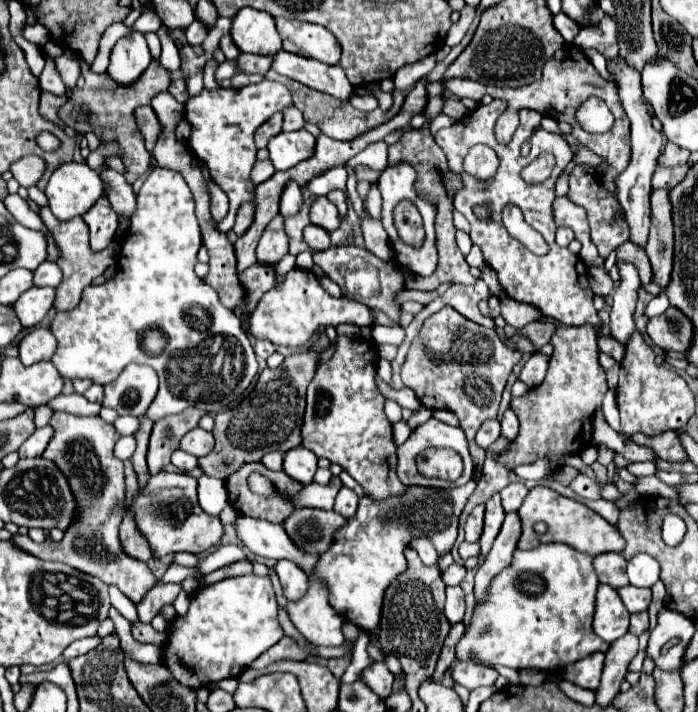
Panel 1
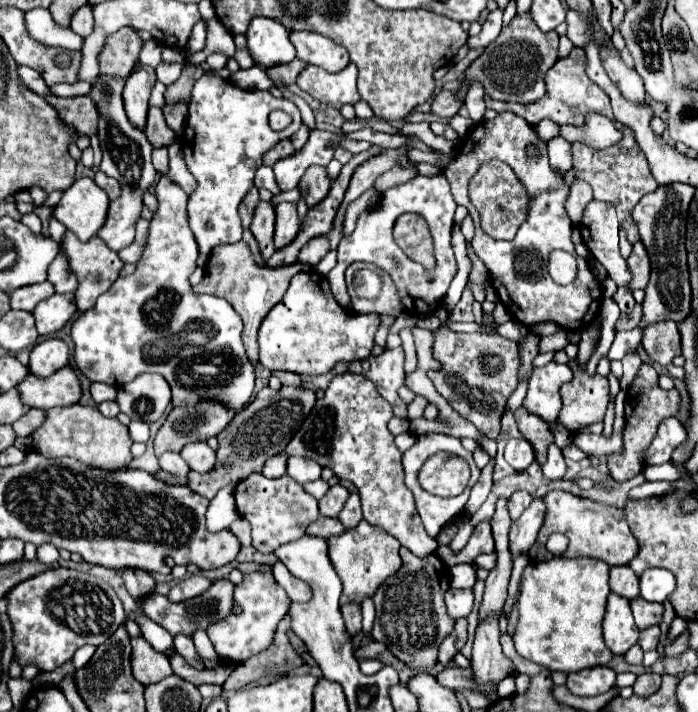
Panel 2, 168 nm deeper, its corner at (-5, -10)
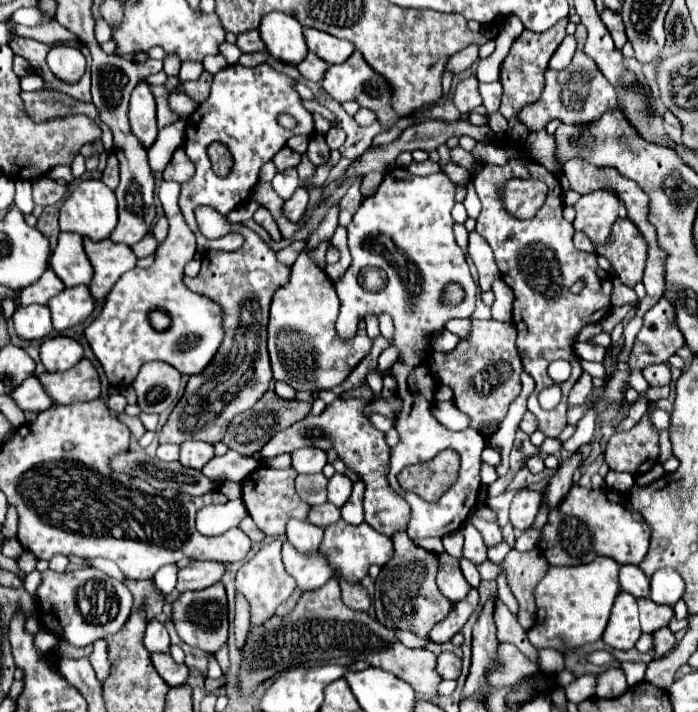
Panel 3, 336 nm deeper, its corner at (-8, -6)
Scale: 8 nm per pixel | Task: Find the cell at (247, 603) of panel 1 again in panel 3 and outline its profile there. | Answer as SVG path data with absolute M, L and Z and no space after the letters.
M273 540L269 544L265 544L251 560L247 560L239 572L237 572L237 580L235 580L235 588L237 592L241 592L247 602L249 602L249 612L251 612L251 626L261 626L265 620L269 620L271 616L275 616L275 610L279 604L283 604L291 592L295 590L295 580L285 572L283 562L281 562L281 540Z

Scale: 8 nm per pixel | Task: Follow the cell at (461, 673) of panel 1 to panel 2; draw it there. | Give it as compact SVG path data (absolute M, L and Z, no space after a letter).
M446 666L442 668L438 674L436 674L436 680L446 686L446 688L458 688L458 690L464 690L464 688L472 688L474 682L472 682L472 672L470 668L458 668L458 666Z

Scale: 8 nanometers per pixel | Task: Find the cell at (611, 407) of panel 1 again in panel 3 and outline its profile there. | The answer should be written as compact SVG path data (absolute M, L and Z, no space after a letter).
M657 410L651 414L651 422L653 426L661 432L661 430L667 430L669 428L669 414L665 410Z

